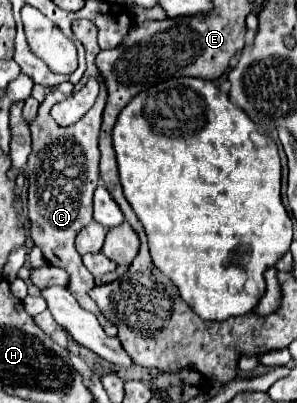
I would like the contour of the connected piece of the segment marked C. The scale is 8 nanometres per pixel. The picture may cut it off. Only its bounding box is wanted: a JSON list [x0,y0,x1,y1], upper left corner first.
[27,82,117,336]

